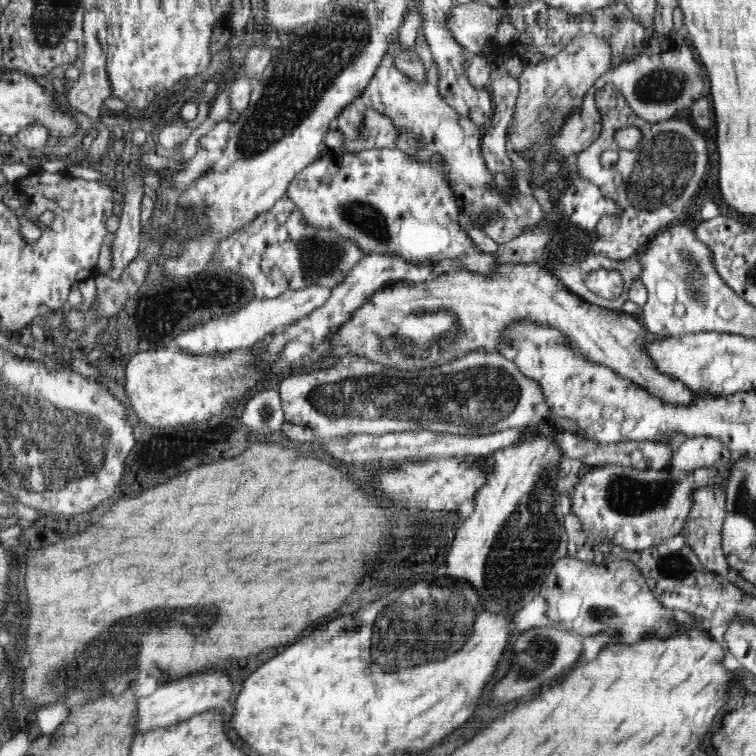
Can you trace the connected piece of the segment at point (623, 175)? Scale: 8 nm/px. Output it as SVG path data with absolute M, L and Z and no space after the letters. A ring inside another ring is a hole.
M606 84L595 92L594 101L602 118L602 130L592 145L578 154L572 174L576 178L588 179L598 186L604 197L623 209L620 217L605 217L596 224L597 240L590 244L591 253L606 255L622 263L637 254L656 230L668 227L672 220L680 218L684 204L704 176L708 164L707 144L702 132L684 120L672 118L659 123L644 120L632 110L614 84ZM626 126L635 126L642 131L642 142L634 150L625 150L614 138L616 131ZM609 150L616 151L620 157L616 165L604 168L600 158Z

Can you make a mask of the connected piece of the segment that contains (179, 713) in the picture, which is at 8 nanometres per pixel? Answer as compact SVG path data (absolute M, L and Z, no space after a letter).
M206 672L206 674L188 674L178 678L174 682L159 684L158 689L146 698L138 698L137 718L134 718L134 733L136 736L146 734L150 730L166 728L176 722L182 722L205 713L214 708L228 708L228 700L232 698L232 684L228 676L222 676L220 672Z

